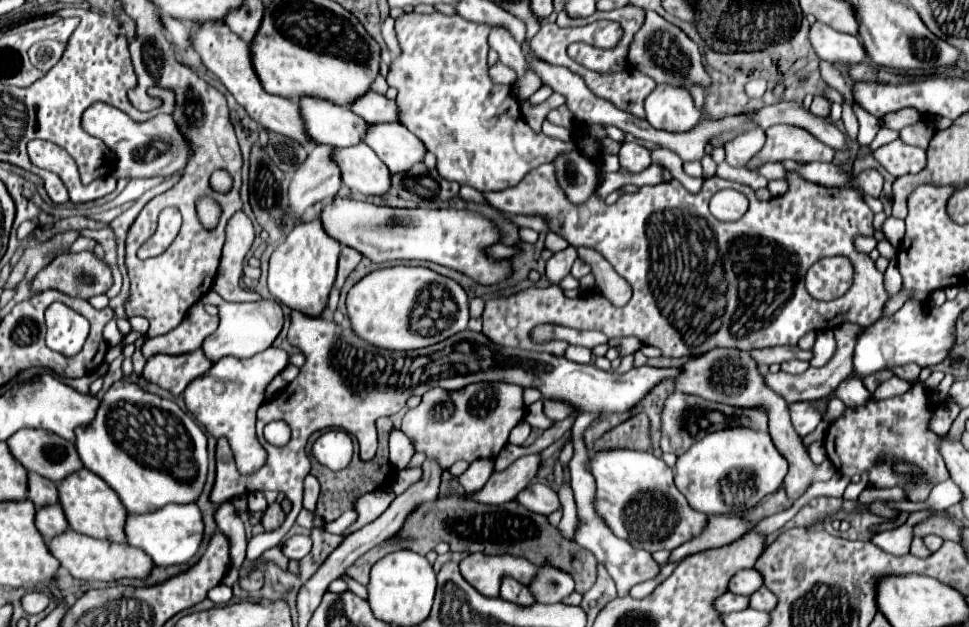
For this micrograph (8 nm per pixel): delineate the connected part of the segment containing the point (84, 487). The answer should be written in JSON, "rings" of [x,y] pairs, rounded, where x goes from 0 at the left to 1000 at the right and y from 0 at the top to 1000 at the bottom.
{"rings":[[[85,746],[83,753],[70,759],[68,769],[62,769],[60,781],[62,781],[62,804],[66,810],[66,820],[68,820],[74,845],[95,855],[95,858],[122,864],[122,868],[130,864],[128,839],[130,839],[132,817],[128,813],[122,788],[116,788],[116,778],[111,778],[111,772],[107,772],[107,766],[103,766],[93,750]]]}

